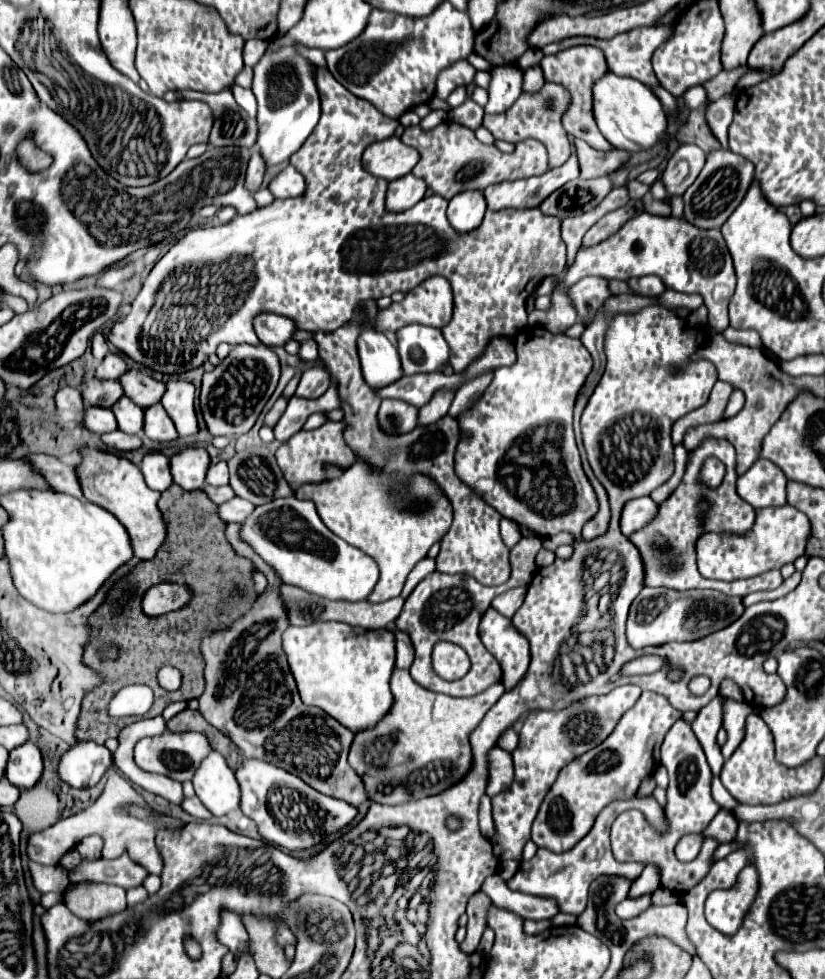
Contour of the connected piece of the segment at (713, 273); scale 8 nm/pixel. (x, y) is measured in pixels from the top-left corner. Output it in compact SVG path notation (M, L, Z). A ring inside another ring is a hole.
M640 212L630 218L616 234L602 240L596 246L580 246L574 262L566 270L562 284L550 296L548 310L532 310L528 314L530 326L544 326L549 332L556 334L566 332L578 320L576 308L570 298L566 298L566 290L574 286L584 276L602 276L602 278L640 278L646 274L656 274L664 280L670 290L678 292L700 292L704 304L708 308L708 324L716 332L724 332L728 328L728 302L736 288L736 274L732 266L730 252L720 230L700 230L686 222L684 218L674 216L654 216L648 212Z

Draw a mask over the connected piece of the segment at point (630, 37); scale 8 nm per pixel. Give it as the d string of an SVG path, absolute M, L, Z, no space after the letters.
M674 22L670 26L646 26L646 28L640 28L640 30L630 30L628 34L618 34L616 38L612 40L596 40L596 38L586 38L586 36L574 36L574 38L566 38L562 42L554 42L554 44L548 44L544 48L544 54L556 54L564 48L572 48L572 46L578 46L578 44L590 44L590 46L596 46L600 50L604 50L604 58L608 60L608 70L618 74L618 76L630 76L630 78L636 78L640 80L642 84L646 86L658 86L658 80L652 72L652 64L650 64L650 58L654 54L654 50L672 34L672 28L674 28Z

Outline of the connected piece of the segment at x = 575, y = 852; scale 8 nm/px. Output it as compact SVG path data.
M650 794L648 798L640 798L634 796L630 800L616 800L610 802L596 818L596 824L592 826L592 830L584 836L584 840L580 840L572 850L562 852L562 854L554 854L548 850L538 850L534 854L532 860L520 862L520 868L516 872L516 876L512 880L508 880L508 888L518 890L518 892L526 892L526 894L534 894L534 896L546 896L546 898L554 898L560 906L560 912L568 912L568 914L582 914L586 908L586 896L588 896L588 886L592 884L592 880L596 880L598 876L622 876L622 878L638 878L640 872L644 870L644 866L636 864L636 862L616 862L616 858L612 856L610 850L610 826L616 820L616 816L624 810L632 810L638 808L640 812L646 814L648 822L652 826L656 826L658 830L664 832L666 826L666 818L664 818L664 810L662 806L656 802L656 798Z

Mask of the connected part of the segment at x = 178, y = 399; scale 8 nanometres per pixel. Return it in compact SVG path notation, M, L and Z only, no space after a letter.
M186 380L166 382L166 392L164 392L164 398L160 400L160 404L172 418L178 436L192 436L198 432L192 382L186 382Z

